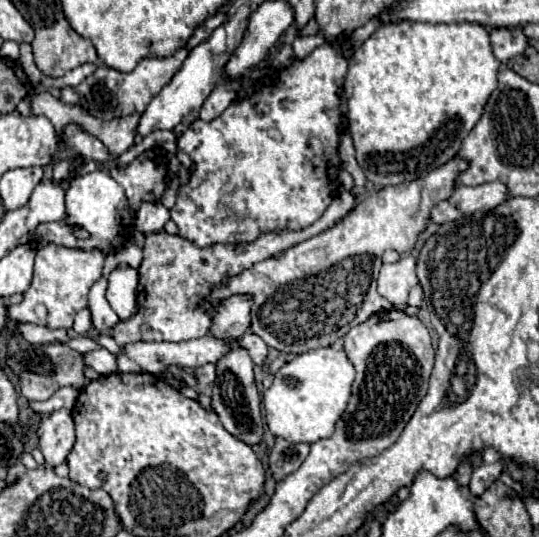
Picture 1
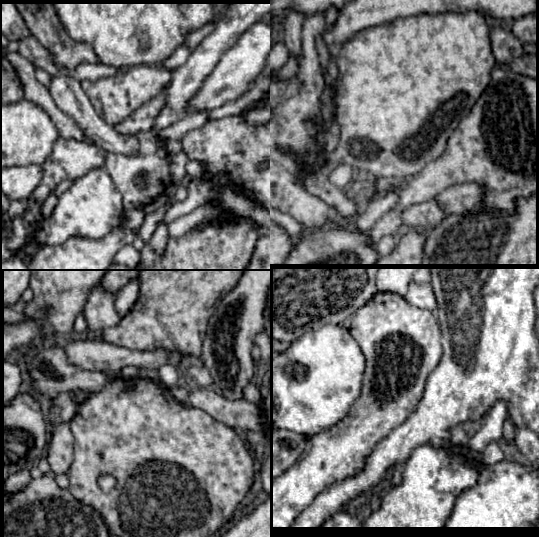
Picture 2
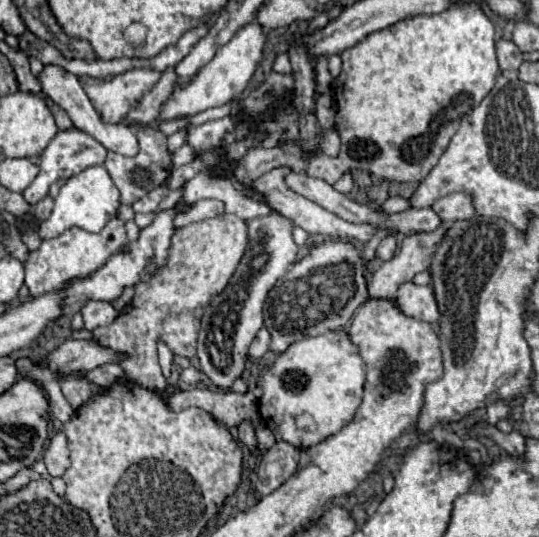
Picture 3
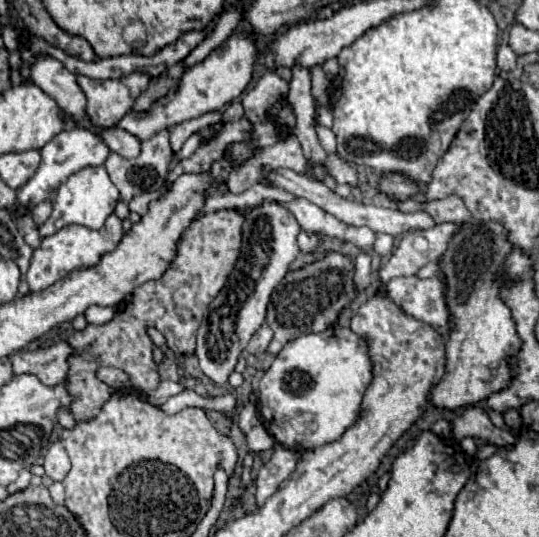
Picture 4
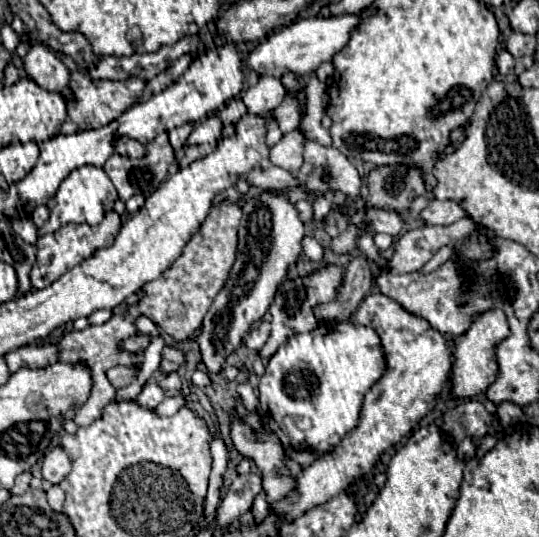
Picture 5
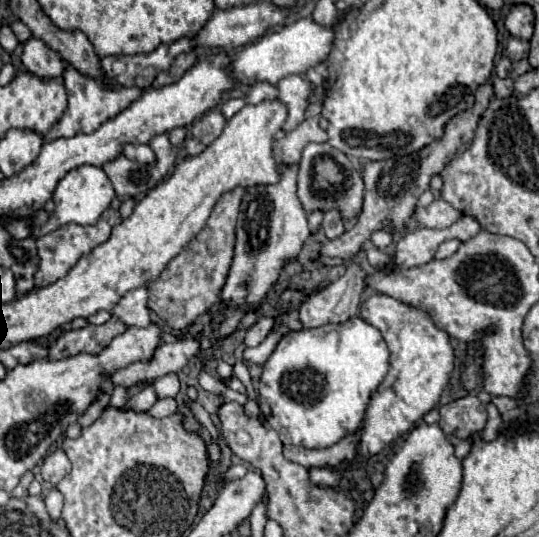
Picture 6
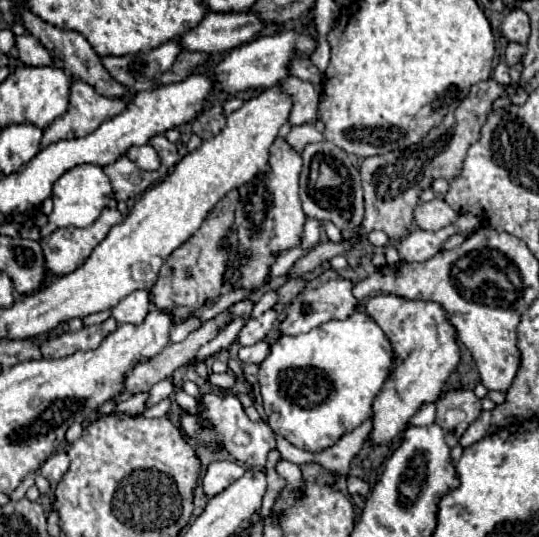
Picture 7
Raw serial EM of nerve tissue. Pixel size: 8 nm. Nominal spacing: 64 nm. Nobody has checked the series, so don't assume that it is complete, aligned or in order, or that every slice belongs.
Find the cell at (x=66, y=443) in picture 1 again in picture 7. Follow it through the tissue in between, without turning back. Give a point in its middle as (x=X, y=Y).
(x=56, y=467)

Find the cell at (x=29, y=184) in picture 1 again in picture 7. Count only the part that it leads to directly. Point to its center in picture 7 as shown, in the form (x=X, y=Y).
(x=18, y=144)

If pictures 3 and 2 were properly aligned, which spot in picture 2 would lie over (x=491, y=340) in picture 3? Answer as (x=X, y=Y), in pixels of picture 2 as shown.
(x=494, y=330)

